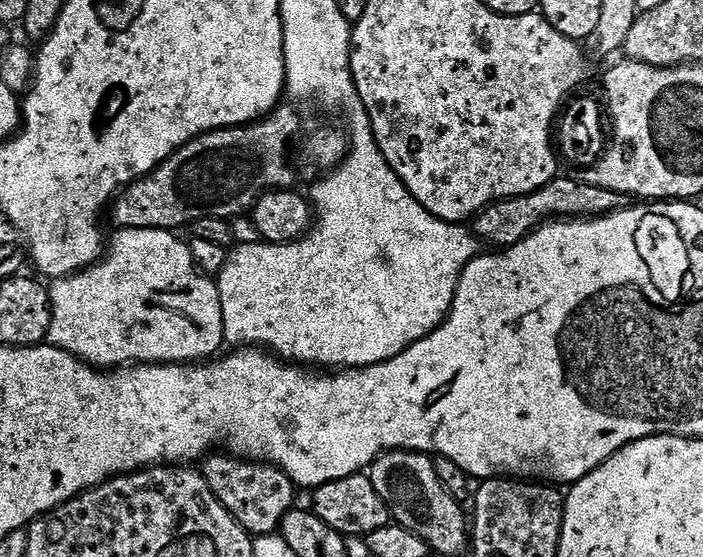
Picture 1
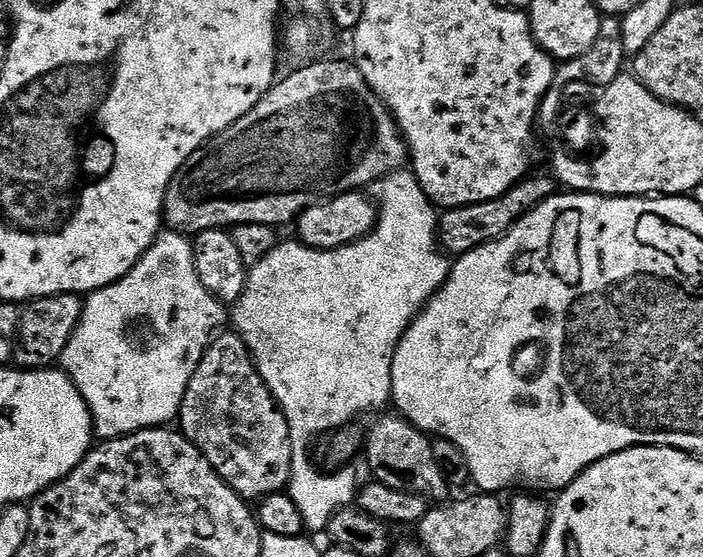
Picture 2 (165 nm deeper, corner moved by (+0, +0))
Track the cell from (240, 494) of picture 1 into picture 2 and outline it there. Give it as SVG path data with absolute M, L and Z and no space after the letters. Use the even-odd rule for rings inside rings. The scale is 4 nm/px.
M235 330L221 331L213 336L208 349L202 354L202 362L186 386L178 417L179 431L204 455L206 462L220 475L222 482L230 485L245 502L259 502L264 496L285 491L291 474L292 443L290 426L262 374L258 374L246 342Z

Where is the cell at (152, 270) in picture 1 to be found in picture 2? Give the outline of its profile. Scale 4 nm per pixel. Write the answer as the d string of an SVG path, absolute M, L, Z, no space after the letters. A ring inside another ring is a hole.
M171 230L161 231L156 241L150 246L150 250L146 250L144 257L134 266L134 270L130 270L130 274L126 274L110 286L100 288L96 292L87 293L82 318L78 322L66 350L60 355L58 364L63 372L72 379L74 386L78 386L78 390L92 415L92 426L95 435L101 441L116 440L120 436L129 436L135 432L141 432L143 428L159 428L171 425L180 415L180 407L182 406L182 398L186 394L186 386L190 386L190 378L194 378L194 370L198 366L198 362L202 362L202 354L208 349L213 336L221 331L222 325L220 323L226 320L225 305L212 296L210 290L199 280L192 246L193 241L181 233Z

